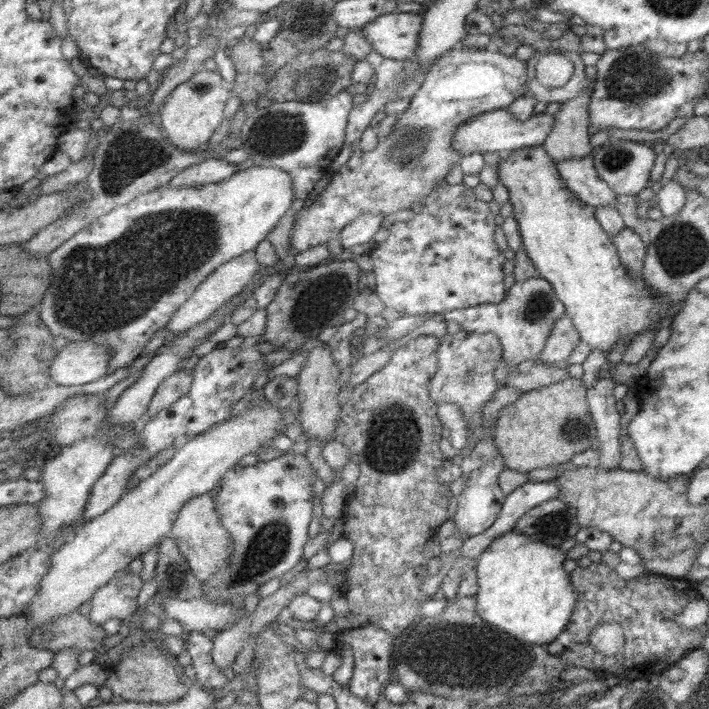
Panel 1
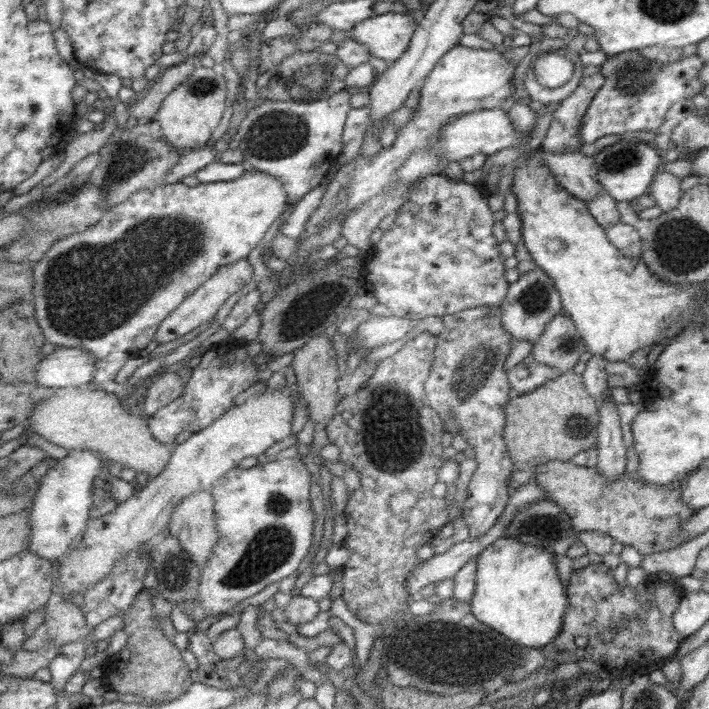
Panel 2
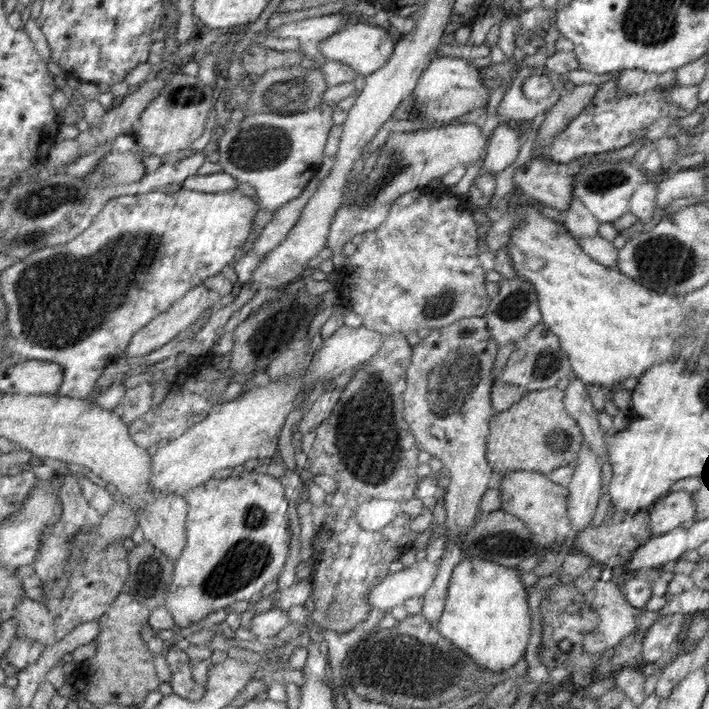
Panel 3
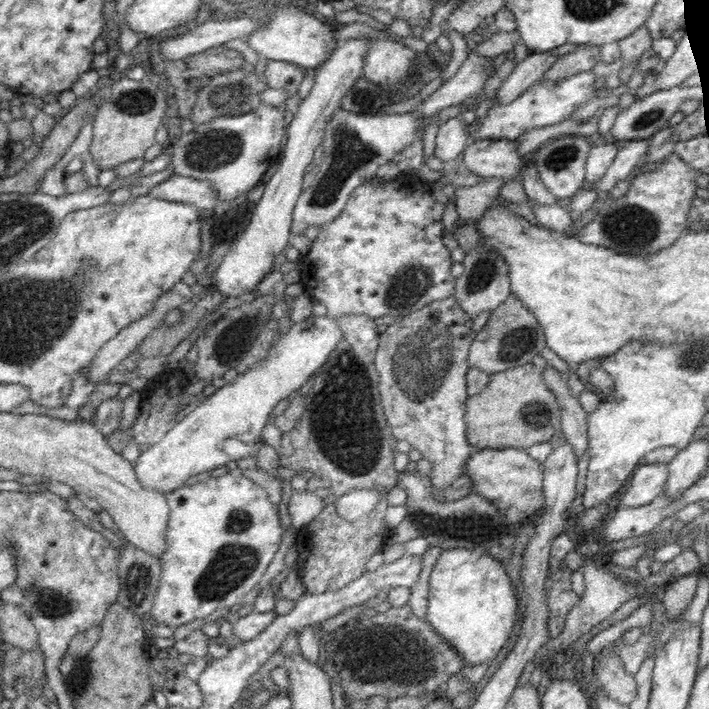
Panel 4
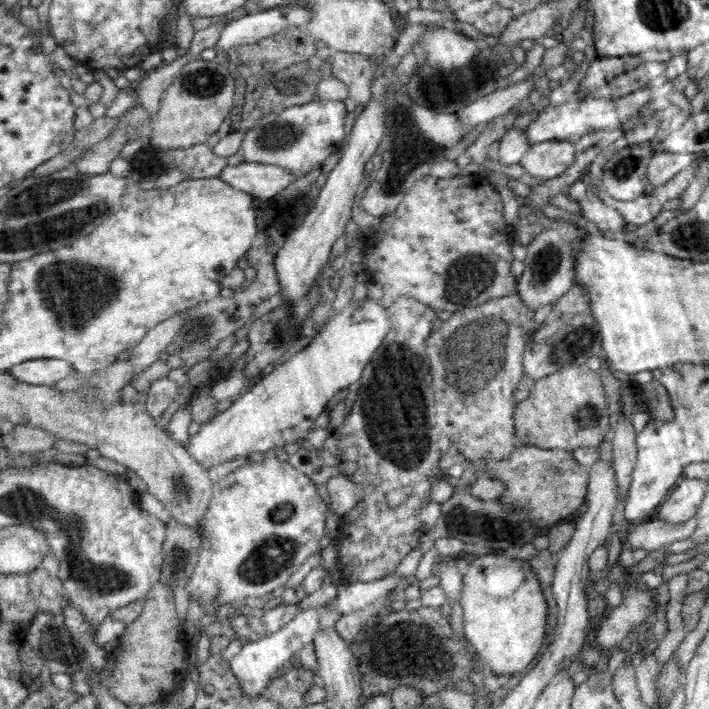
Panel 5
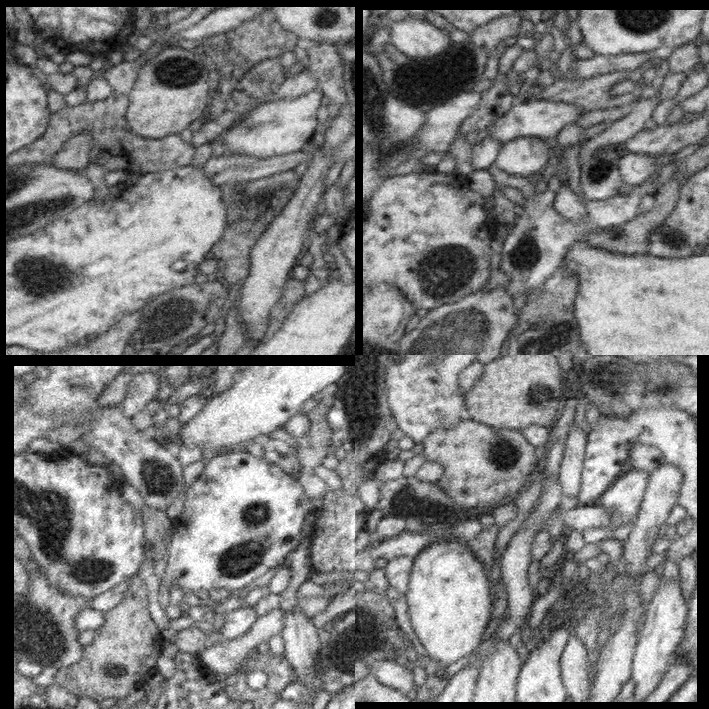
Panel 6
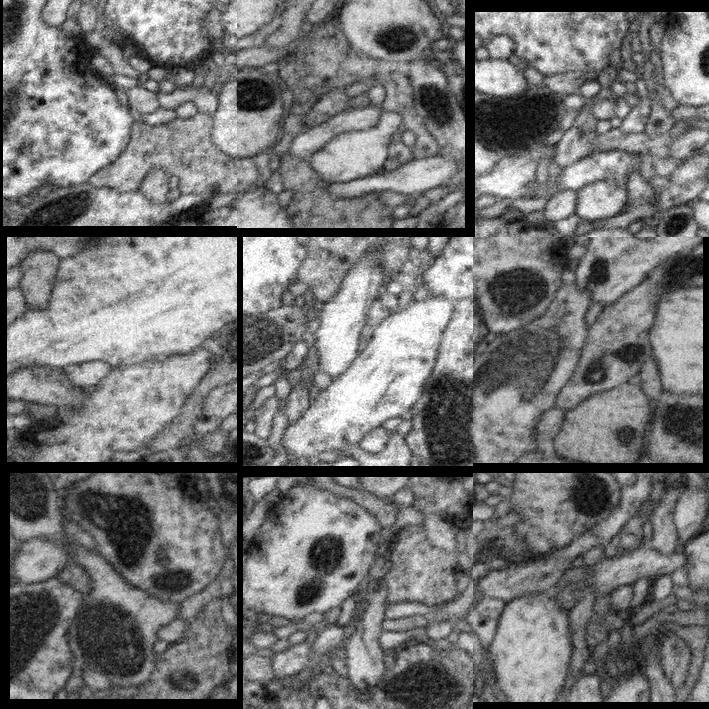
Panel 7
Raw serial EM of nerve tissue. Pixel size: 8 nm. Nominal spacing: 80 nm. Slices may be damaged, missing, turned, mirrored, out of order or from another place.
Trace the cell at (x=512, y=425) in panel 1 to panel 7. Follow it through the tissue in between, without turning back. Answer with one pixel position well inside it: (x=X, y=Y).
(x=608, y=428)

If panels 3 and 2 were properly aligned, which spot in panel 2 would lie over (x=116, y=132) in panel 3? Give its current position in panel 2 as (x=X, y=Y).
(x=134, y=123)

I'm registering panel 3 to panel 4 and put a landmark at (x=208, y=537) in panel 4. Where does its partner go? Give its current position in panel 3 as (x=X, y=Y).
(x=224, y=534)

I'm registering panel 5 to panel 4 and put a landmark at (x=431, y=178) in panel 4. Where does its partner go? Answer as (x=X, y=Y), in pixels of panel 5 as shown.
(x=494, y=178)

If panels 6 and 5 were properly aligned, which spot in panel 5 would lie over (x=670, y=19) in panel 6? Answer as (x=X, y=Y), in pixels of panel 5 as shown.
(x=691, y=17)

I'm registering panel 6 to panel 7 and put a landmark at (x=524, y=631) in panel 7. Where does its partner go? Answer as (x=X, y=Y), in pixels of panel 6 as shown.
(x=436, y=588)

